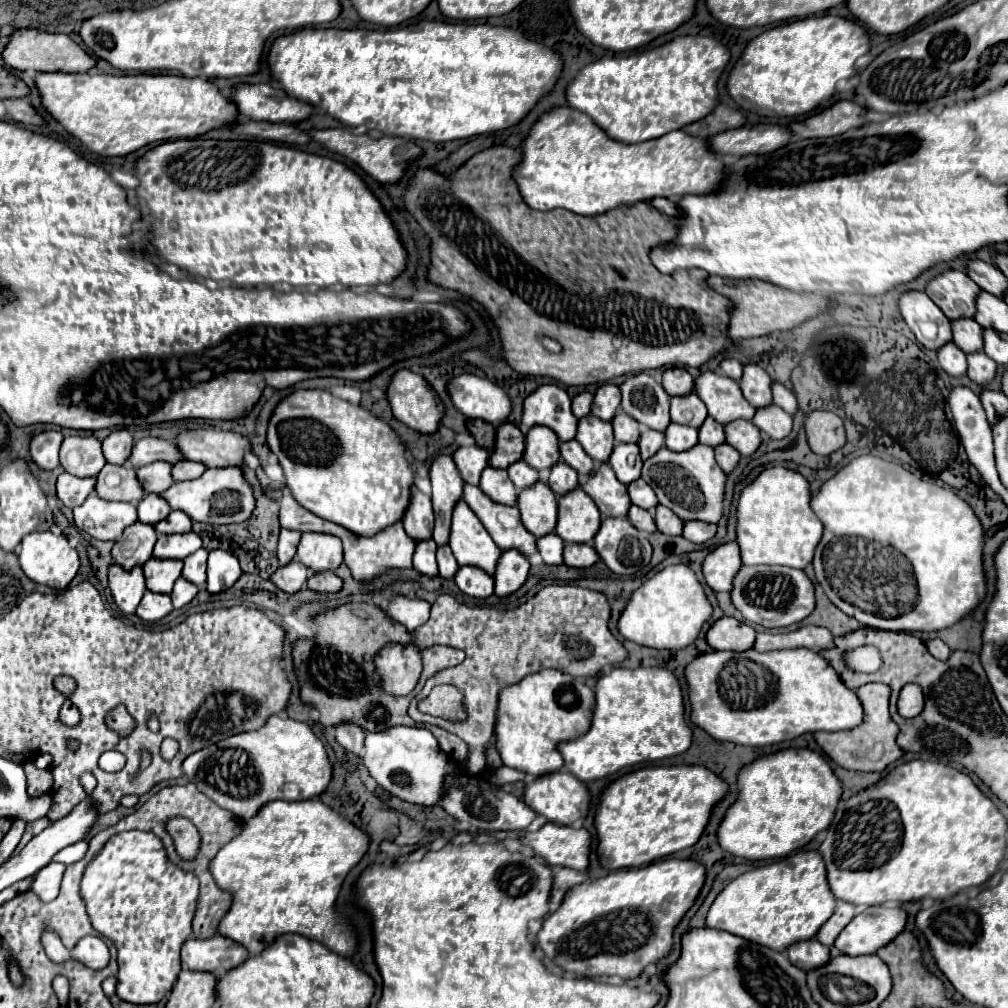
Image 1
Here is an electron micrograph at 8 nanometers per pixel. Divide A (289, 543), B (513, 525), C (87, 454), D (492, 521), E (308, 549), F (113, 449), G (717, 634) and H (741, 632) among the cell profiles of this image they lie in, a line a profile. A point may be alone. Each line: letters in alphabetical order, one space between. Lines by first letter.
A
B D
C
E
F
G H

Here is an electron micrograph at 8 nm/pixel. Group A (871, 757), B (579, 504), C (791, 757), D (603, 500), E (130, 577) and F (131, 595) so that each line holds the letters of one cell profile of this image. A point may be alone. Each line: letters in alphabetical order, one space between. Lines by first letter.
A
B
C
D
E F

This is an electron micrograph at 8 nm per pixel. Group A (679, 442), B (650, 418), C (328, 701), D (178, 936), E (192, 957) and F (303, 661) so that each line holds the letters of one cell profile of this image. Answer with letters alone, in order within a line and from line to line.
A
B
C F
D
E

